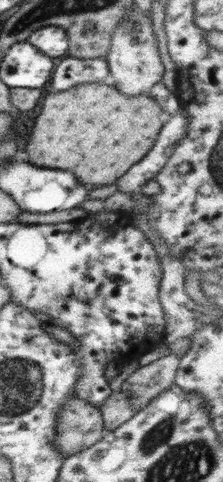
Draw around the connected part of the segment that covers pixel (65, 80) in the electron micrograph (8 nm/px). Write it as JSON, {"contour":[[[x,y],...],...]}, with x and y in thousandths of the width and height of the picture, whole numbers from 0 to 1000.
{"contour":[[[300,112],[305,122],[251,129],[251,143],[233,151],[224,189],[296,189],[350,172],[466,172],[475,156],[493,151],[480,122],[439,118],[430,122],[332,120]]]}

